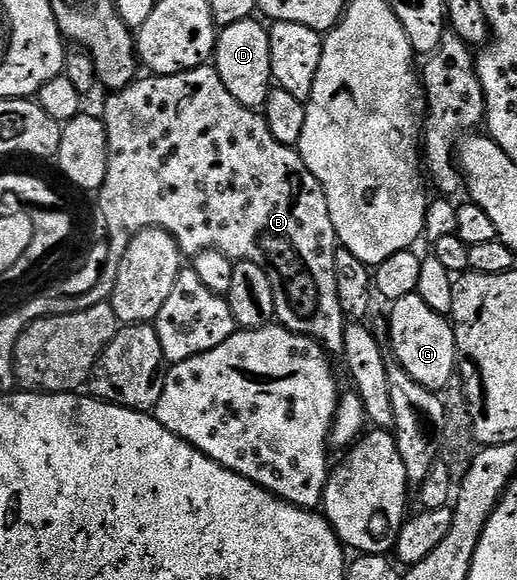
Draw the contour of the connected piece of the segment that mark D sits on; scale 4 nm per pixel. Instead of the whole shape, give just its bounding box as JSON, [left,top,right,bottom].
[212,17,271,108]

